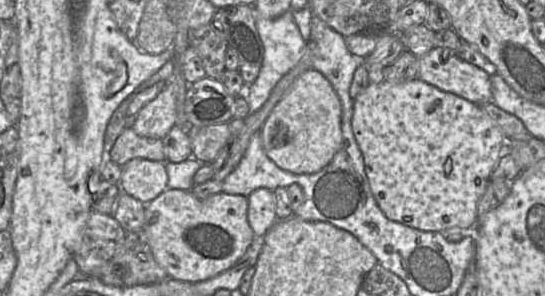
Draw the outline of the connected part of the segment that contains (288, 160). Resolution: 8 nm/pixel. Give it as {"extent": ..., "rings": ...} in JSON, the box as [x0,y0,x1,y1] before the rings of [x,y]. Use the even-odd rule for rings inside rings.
{"extent":[261,71,342,174],"rings":[[[319,71],[303,72],[273,108],[261,127],[266,155],[293,174],[317,173],[327,166],[342,144],[342,105],[329,80]]]}

